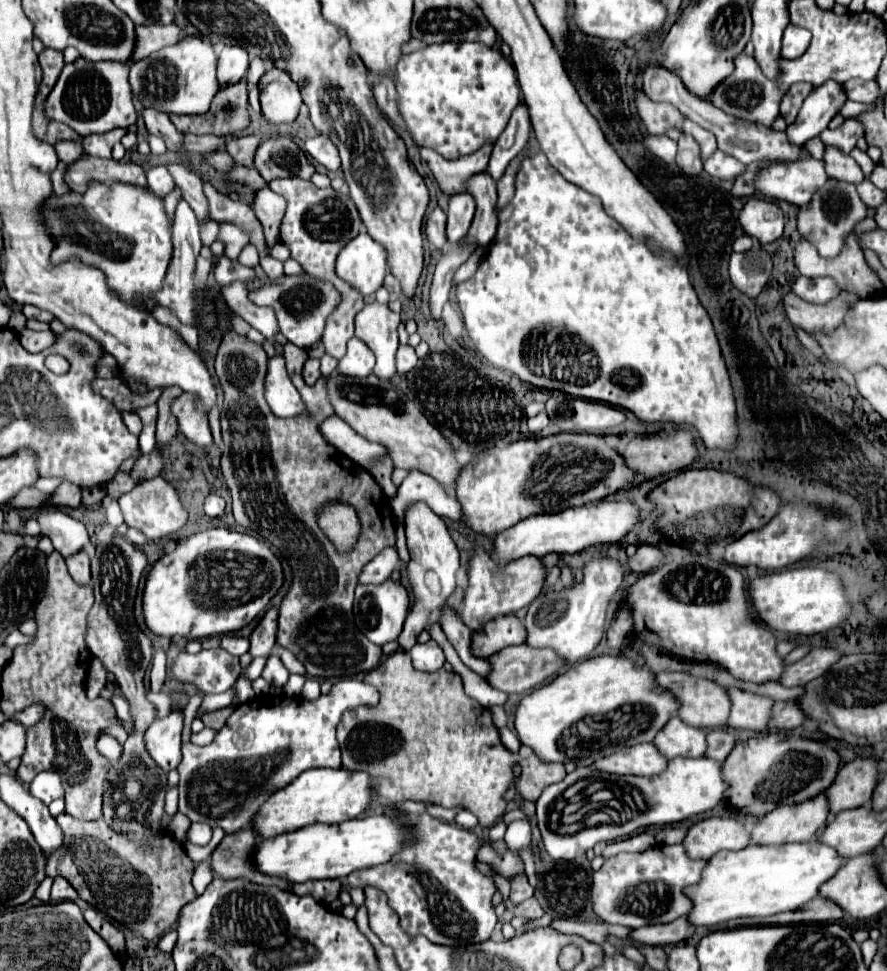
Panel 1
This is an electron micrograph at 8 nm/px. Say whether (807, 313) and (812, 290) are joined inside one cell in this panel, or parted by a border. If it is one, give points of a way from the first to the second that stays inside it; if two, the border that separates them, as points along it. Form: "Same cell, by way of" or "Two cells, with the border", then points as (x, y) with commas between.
Two cells, with the border (792, 291), (792, 293), (796, 294), (801, 300), (805, 300), (805, 302), (814, 305), (827, 305), (831, 300), (838, 298), (842, 291)

